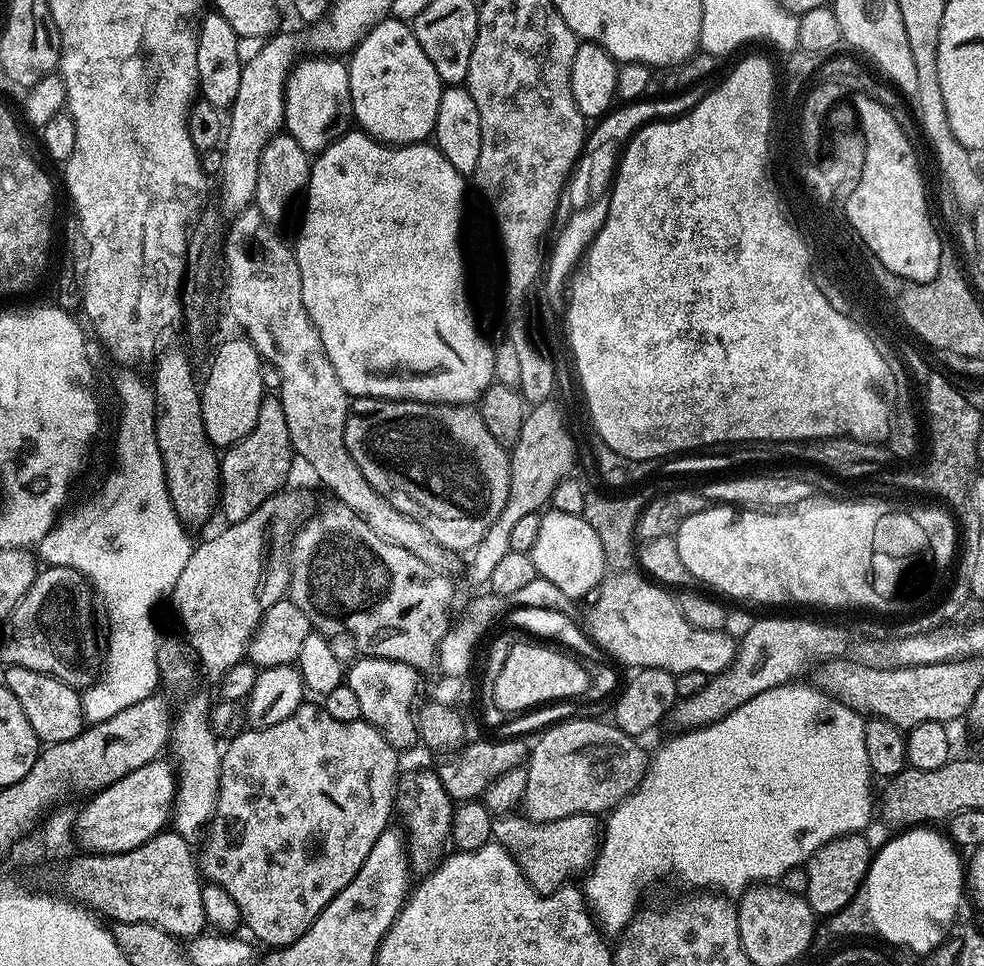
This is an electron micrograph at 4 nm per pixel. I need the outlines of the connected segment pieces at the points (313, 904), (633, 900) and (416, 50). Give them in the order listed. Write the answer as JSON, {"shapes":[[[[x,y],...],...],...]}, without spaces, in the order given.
{"shapes":[[[[311,702],[301,704],[297,712],[286,718],[286,722],[278,722],[278,726],[265,728],[249,727],[231,737],[227,744],[220,758],[220,789],[216,813],[208,823],[206,839],[199,845],[201,848],[198,848],[198,871],[205,881],[222,886],[222,890],[226,890],[234,898],[234,902],[238,902],[240,918],[245,929],[248,927],[262,943],[272,944],[268,946],[279,950],[302,938],[302,934],[312,928],[313,922],[320,917],[324,907],[351,882],[354,874],[358,874],[362,862],[366,862],[366,854],[370,854],[374,842],[378,842],[384,829],[389,827],[391,820],[388,819],[394,816],[398,777],[402,772],[400,760],[396,757],[399,756],[398,750],[367,720],[361,718],[354,722],[338,722],[330,718],[330,714],[326,714],[326,710],[319,703]]],[[[793,682],[791,684],[783,684],[777,688],[771,688],[766,690],[762,694],[758,694],[754,698],[750,698],[750,702],[746,702],[742,706],[738,706],[736,710],[730,714],[726,714],[721,720],[715,720],[713,724],[706,724],[702,728],[689,728],[681,731],[680,736],[676,736],[673,740],[668,740],[656,753],[651,753],[650,763],[647,765],[644,773],[643,780],[636,785],[635,792],[629,792],[615,808],[611,809],[610,815],[607,817],[608,825],[606,823],[602,828],[602,843],[599,845],[598,853],[593,861],[590,871],[587,873],[586,879],[582,884],[582,891],[586,897],[587,903],[590,905],[591,911],[594,913],[595,919],[598,921],[599,927],[603,929],[605,933],[616,932],[615,934],[623,933],[624,929],[627,928],[628,923],[632,920],[633,916],[638,911],[638,905],[636,903],[640,900],[640,891],[643,890],[647,884],[652,884],[655,880],[660,880],[663,876],[668,876],[673,872],[678,879],[684,884],[689,884],[689,889],[692,890],[711,890],[716,894],[723,894],[728,898],[739,898],[748,891],[749,888],[759,885],[761,882],[776,882],[779,881],[782,874],[786,874],[786,870],[791,868],[798,868],[807,865],[808,860],[811,858],[816,851],[822,846],[826,846],[826,842],[830,842],[834,838],[839,836],[851,836],[853,834],[860,834],[865,831],[864,827],[872,820],[872,812],[874,816],[874,810],[870,808],[870,804],[874,802],[874,796],[872,800],[872,788],[871,784],[874,783],[874,777],[872,775],[872,769],[868,766],[868,759],[866,758],[866,734],[864,733],[864,721],[865,717],[861,716],[860,713],[854,712],[847,708],[840,700],[835,700],[832,696],[828,695],[827,692],[823,692],[818,686],[813,686],[811,683],[800,684],[802,682]]],[[[389,18],[374,26],[364,35],[359,46],[352,49],[347,65],[350,74],[352,115],[355,123],[373,140],[393,146],[419,144],[427,141],[435,133],[442,85],[438,78],[438,70],[434,70],[434,62],[430,62],[430,58],[426,58],[426,50],[418,46],[418,38],[412,32],[411,23]]]]}

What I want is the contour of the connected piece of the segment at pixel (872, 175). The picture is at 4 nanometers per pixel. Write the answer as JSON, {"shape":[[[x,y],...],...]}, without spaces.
{"shape":[[[857,95],[856,116],[860,119],[859,131],[864,137],[865,166],[862,168],[861,181],[850,194],[850,218],[856,224],[867,244],[872,244],[874,255],[887,268],[896,268],[898,274],[914,277],[914,282],[926,282],[928,276],[936,273],[936,244],[928,244],[928,228],[920,228],[920,187],[914,178],[912,156],[906,154],[906,145],[901,137],[898,122],[882,102],[869,96]]]}

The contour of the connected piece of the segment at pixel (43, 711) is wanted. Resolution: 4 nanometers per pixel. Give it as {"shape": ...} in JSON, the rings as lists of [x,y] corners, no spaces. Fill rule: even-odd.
{"shape":[[[8,666],[3,670],[2,682],[8,687],[10,694],[18,698],[18,703],[22,705],[30,726],[34,726],[34,734],[38,734],[41,745],[70,742],[70,738],[84,731],[86,721],[80,701],[81,693],[77,689],[50,674],[26,670],[26,666]]]}

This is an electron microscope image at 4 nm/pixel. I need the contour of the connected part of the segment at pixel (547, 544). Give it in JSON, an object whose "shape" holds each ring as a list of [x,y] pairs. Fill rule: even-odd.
{"shape":[[[555,510],[545,511],[540,521],[542,527],[538,530],[538,539],[530,553],[536,575],[554,582],[571,598],[591,597],[606,579],[602,542],[598,542],[594,526],[590,526],[590,522],[586,522],[583,515],[562,514]]]}

